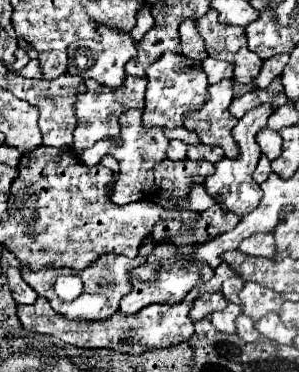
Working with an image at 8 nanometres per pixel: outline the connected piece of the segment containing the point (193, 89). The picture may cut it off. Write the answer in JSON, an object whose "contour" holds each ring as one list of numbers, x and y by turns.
{"contour":[[163,53,159,61,147,67,147,93,143,107,143,125,147,127,181,127,183,113,199,109,207,101,207,79,201,63,179,53]]}

